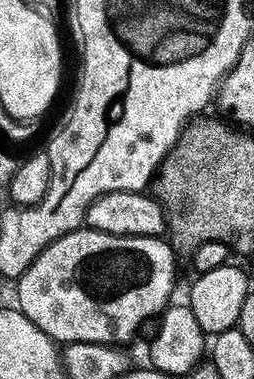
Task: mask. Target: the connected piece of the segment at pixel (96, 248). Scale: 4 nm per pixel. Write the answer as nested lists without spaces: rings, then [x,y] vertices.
[[[83,226],[56,238],[24,270],[16,282],[16,304],[59,345],[96,342],[122,346],[145,320],[153,321],[171,303],[174,256],[175,249],[157,236],[104,234]]]

